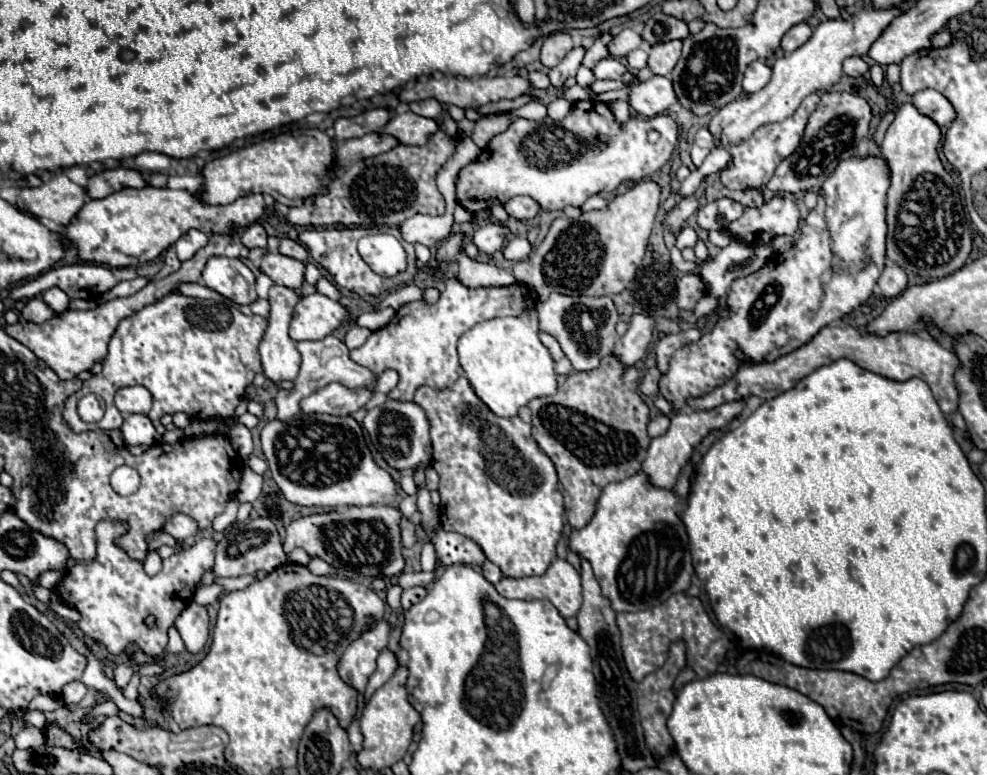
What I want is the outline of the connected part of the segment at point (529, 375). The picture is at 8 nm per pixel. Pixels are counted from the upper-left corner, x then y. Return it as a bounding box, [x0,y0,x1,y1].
[458,309,556,417]

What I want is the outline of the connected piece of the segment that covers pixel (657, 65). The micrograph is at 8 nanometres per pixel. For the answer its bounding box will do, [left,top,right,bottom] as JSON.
[648,41,682,75]

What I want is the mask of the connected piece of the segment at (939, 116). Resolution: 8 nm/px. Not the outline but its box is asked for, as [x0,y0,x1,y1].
[912,89,956,127]

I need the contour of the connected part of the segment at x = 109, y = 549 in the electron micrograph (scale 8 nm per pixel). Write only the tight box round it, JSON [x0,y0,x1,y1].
[54,521,216,655]

